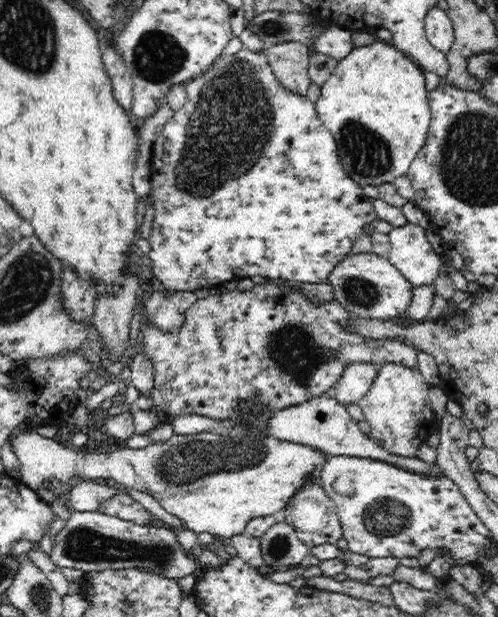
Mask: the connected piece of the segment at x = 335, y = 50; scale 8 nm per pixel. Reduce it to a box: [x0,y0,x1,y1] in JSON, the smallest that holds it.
[310,26,354,59]

